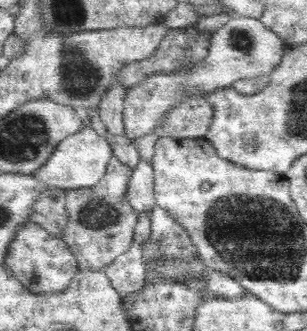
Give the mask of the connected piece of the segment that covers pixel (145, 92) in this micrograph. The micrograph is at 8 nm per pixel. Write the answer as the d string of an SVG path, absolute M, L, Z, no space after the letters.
M232 16L231 19L212 34L209 53L204 60L186 72L148 76L136 86L128 88L122 112L123 134L133 142L144 134L154 132L164 120L170 108L198 92L213 91L217 88L233 86L236 81L250 77L270 75L280 64L286 44L261 21L249 16Z

